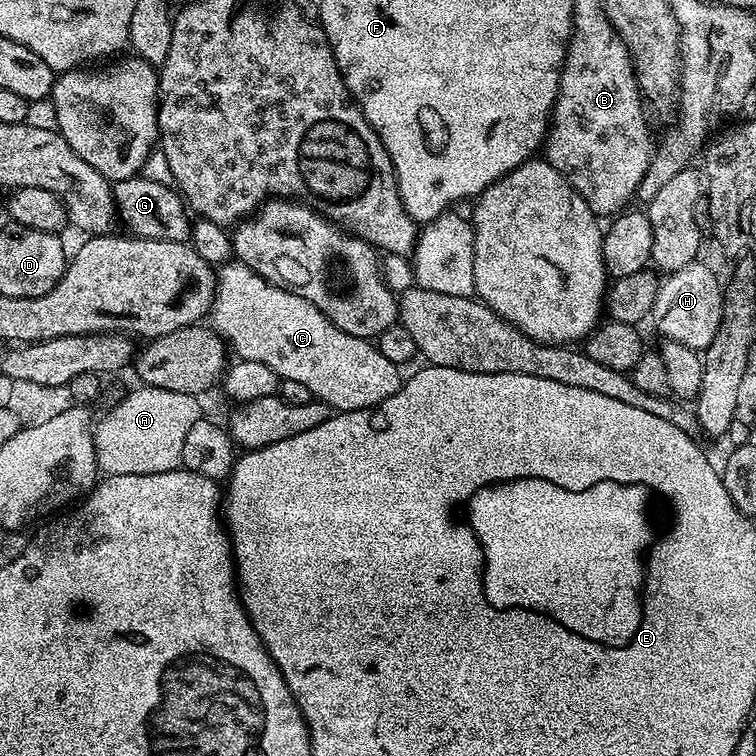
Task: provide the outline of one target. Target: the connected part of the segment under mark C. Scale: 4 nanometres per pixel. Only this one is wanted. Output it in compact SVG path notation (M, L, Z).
M239 262L219 265L210 327L223 338L225 345L239 359L262 362L270 366L270 370L274 370L274 374L278 374L281 380L302 382L302 386L310 390L313 398L336 412L374 408L386 402L386 398L399 390L402 383L401 369L390 362L390 358L385 358L372 340L363 340L346 334L346 330L338 330L338 326L334 326L330 318L318 310L318 306L306 302L306 298L290 290L279 288L277 284L269 284L258 273L251 272L245 264Z

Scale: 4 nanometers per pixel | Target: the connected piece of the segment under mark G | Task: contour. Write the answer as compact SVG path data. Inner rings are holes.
M137 174L117 180L112 184L112 197L116 203L119 223L125 224L127 231L141 240L169 240L185 242L191 237L193 221L179 191L173 185L162 185Z

